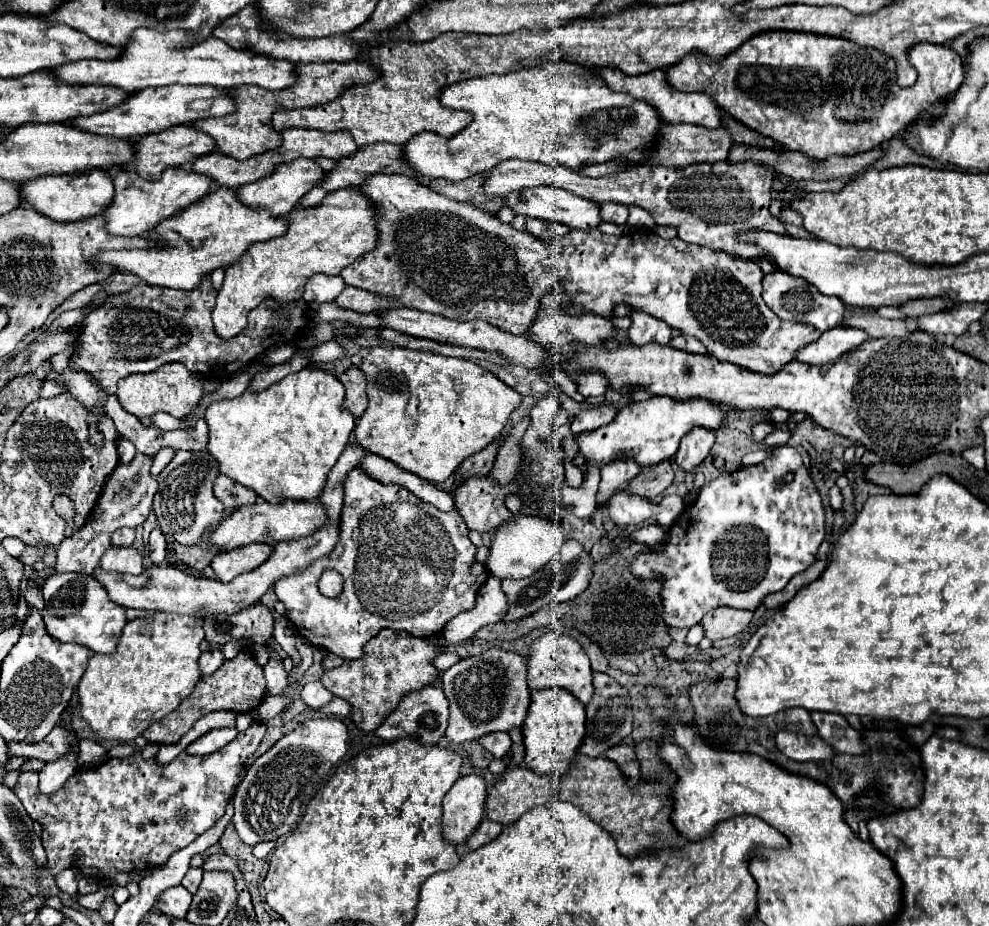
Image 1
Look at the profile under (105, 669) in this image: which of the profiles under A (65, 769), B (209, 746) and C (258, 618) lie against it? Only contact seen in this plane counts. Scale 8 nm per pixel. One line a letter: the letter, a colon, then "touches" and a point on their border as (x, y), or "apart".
A: apart
B: apart
C: touches (203, 628)

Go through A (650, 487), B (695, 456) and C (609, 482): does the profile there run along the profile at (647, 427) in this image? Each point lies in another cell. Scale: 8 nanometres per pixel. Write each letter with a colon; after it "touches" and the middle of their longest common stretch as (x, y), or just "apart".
A: touches (656, 463)
B: touches (688, 433)
C: touches (625, 457)

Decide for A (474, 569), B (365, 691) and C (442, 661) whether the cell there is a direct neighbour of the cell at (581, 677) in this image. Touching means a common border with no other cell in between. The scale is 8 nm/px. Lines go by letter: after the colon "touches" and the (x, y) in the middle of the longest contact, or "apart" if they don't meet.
A: apart
B: apart
C: apart

